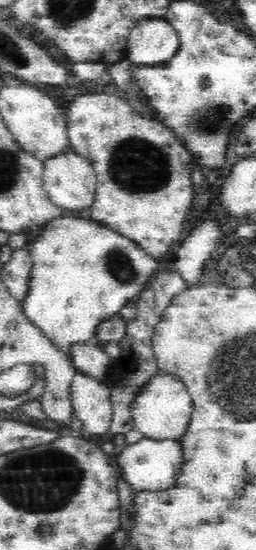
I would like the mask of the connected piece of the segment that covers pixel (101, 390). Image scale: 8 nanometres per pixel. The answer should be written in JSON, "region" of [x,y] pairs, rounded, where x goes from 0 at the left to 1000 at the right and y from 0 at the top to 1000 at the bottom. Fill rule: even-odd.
{"region":[[[301,680],[277,700],[277,733],[332,787],[414,789],[430,782],[445,740],[414,698]]]}

